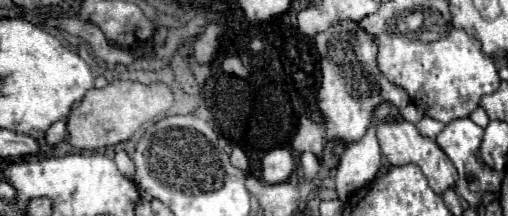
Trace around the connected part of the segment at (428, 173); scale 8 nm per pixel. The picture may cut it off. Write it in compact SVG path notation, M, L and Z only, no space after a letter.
M380 104L380 108L376 108L372 120L374 120L374 126L376 126L376 136L378 136L382 154L388 158L390 164L404 166L408 162L412 162L412 164L420 166L420 170L424 172L424 176L430 182L430 188L436 194L442 194L444 190L448 190L448 188L452 188L456 184L456 178L458 178L456 168L448 160L448 156L442 152L442 148L436 144L436 140L420 136L416 124L404 120L400 116L400 110L394 104Z

